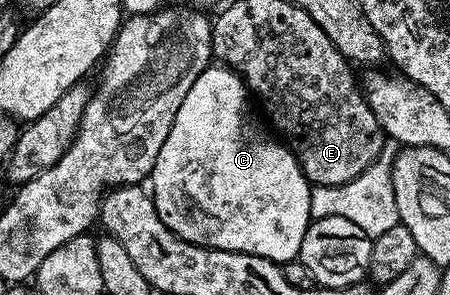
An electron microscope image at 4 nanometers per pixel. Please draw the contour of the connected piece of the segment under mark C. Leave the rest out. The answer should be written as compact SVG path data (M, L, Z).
M223 66L204 68L202 74L198 74L198 82L194 82L194 86L190 86L190 94L186 94L182 106L178 106L178 114L170 126L170 134L166 134L166 142L162 142L162 150L158 150L158 158L154 162L150 177L150 195L154 206L158 210L158 218L162 218L164 225L174 235L182 237L183 240L188 240L191 244L200 244L203 248L217 248L218 250L254 254L267 260L274 260L277 264L283 266L289 260L297 259L300 255L302 238L312 220L310 194L313 185L309 184L308 179L304 177L304 172L300 169L300 164L296 161L296 155L292 153L291 148L279 139L274 138L273 133L267 127L265 127L266 129L259 128L252 121L251 114L244 112L244 103L247 100L250 100L248 87L231 68Z

